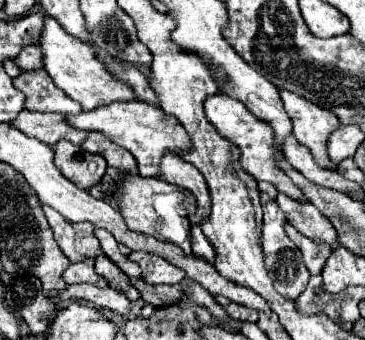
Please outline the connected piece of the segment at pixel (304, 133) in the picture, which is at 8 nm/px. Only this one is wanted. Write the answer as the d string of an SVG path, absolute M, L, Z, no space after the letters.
M280 89L280 99L284 103L288 117L294 123L296 139L312 151L312 155L316 157L316 161L320 161L322 167L336 169L336 165L328 159L328 155L324 151L328 131L332 131L332 127L340 125L336 115L332 115L332 111L326 111L326 109L314 105L312 101L304 99L292 91L286 91L286 89Z

